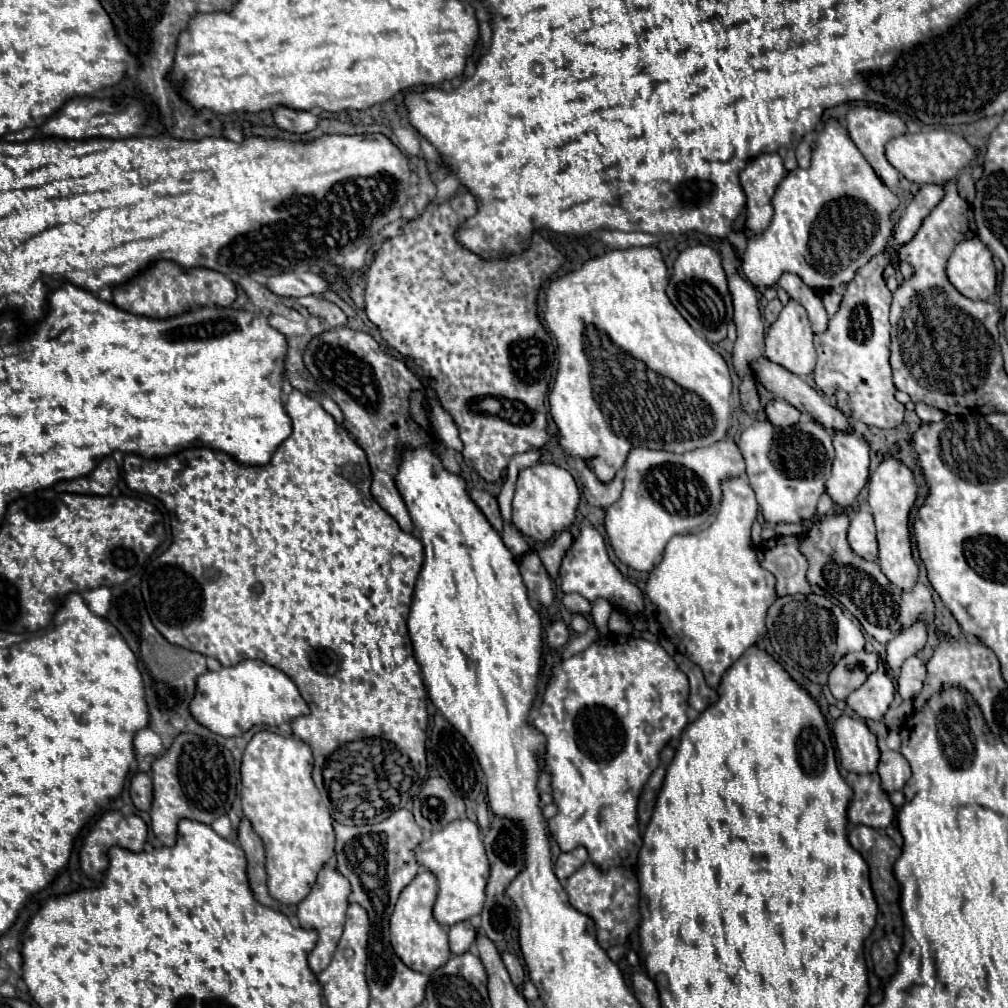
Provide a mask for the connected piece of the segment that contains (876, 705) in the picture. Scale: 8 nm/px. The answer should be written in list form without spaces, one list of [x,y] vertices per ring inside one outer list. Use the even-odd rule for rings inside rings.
[[[876,671],[876,673],[872,673],[872,677],[868,677],[868,681],[860,689],[850,693],[846,703],[860,717],[880,721],[884,717],[884,713],[888,711],[892,699],[894,699],[892,679],[886,673]]]

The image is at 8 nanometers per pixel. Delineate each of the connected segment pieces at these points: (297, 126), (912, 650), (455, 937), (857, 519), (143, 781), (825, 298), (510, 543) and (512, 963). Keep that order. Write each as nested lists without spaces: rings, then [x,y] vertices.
[[[276,107],[274,121],[276,121],[278,129],[282,129],[286,133],[294,133],[294,135],[308,133],[308,131],[316,129],[316,125],[318,125],[318,117],[314,113],[300,113],[300,111],[284,109],[284,107]]]
[[[916,621],[914,625],[902,629],[892,641],[886,643],[888,667],[894,673],[898,673],[904,659],[910,655],[916,655],[926,645],[926,639],[928,639],[928,623],[926,621]]]
[[[462,921],[454,927],[450,927],[448,939],[450,939],[452,955],[466,953],[470,949],[470,945],[476,941],[476,929],[470,925],[470,921]]]
[[[858,511],[848,529],[848,543],[852,551],[866,561],[874,561],[878,557],[878,543],[876,543],[876,529],[870,511]]]
[[[136,773],[130,781],[130,797],[138,811],[150,811],[152,805],[152,777],[148,773]]]
[[[828,291],[826,295],[822,295],[822,303],[824,303],[828,315],[834,315],[836,313],[840,301],[842,301],[842,295],[838,291]]]
[[[504,525],[502,539],[504,539],[504,545],[506,545],[516,557],[520,557],[520,553],[526,553],[526,551],[530,549],[528,543],[522,539],[522,535],[520,535],[516,529],[512,529],[510,525]]]
[[[502,953],[502,961],[504,961],[504,965],[506,965],[506,969],[508,969],[510,977],[512,977],[512,983],[516,987],[522,985],[524,983],[524,969],[522,969],[520,961],[512,953]]]

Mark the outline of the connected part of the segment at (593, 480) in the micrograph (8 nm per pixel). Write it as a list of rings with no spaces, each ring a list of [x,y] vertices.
[[[584,463],[582,471],[580,471],[580,483],[582,483],[582,491],[584,491],[586,501],[590,505],[596,505],[602,509],[616,503],[620,499],[620,493],[622,493],[622,479],[620,477],[614,477],[612,481],[602,483],[594,475],[594,471],[590,469],[588,463]]]

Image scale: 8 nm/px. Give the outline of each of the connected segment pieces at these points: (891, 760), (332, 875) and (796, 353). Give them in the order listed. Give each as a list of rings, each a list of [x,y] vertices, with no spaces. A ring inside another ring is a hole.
[[[886,751],[880,757],[880,765],[878,765],[878,775],[882,779],[882,789],[886,793],[894,793],[894,791],[902,791],[904,783],[910,777],[910,769],[908,769],[908,761],[904,761],[904,757],[900,757],[898,751]]]
[[[324,865],[322,871],[318,873],[318,879],[308,893],[308,897],[298,905],[298,921],[304,929],[316,929],[318,931],[318,943],[308,955],[308,963],[314,973],[320,973],[322,969],[328,967],[332,961],[332,955],[336,951],[336,945],[342,935],[344,919],[346,919],[346,909],[348,909],[348,895],[350,895],[350,881],[336,871],[334,865]]]
[[[790,299],[784,309],[780,311],[778,319],[770,325],[768,333],[766,333],[766,357],[782,367],[786,367],[788,371],[796,373],[796,375],[810,375],[814,371],[814,363],[816,363],[816,351],[812,345],[812,323],[808,319],[806,309]]]

